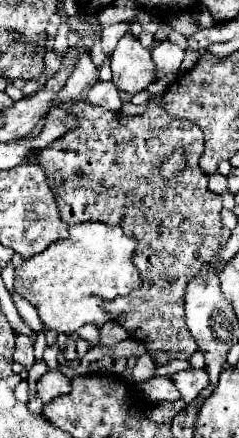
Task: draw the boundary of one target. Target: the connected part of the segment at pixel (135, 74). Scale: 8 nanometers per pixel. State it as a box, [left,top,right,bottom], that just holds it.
[111,35,157,95]

